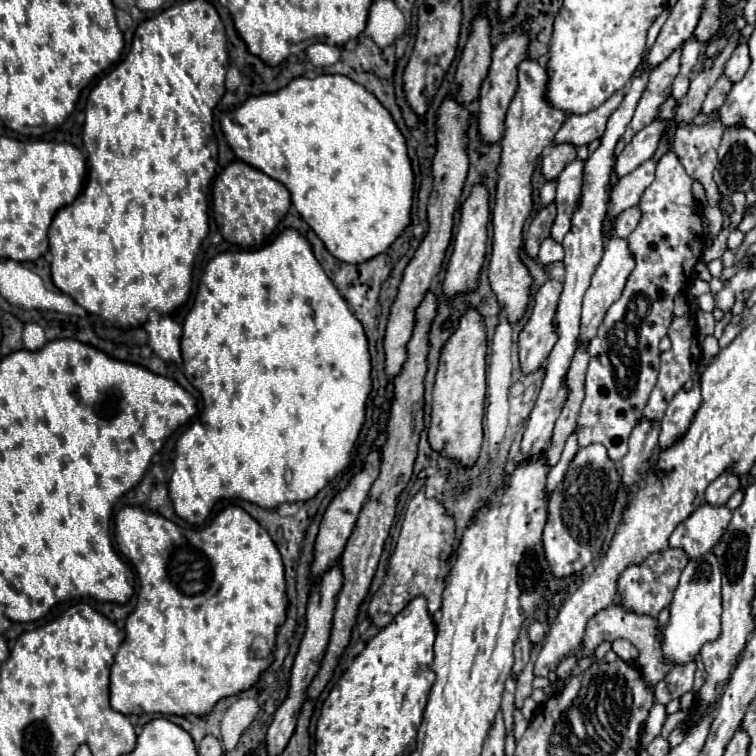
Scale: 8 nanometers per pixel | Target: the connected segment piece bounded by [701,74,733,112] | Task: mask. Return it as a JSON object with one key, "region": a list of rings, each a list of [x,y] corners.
{"region":[[[725,74],[715,82],[715,86],[707,92],[707,98],[703,102],[703,112],[717,112],[717,108],[725,102],[729,90],[731,90],[733,82],[729,82],[729,78],[725,78]]]}

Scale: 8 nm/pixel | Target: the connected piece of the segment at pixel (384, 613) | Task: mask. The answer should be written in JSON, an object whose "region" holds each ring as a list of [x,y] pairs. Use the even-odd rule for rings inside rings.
{"region":[[[417,492],[409,502],[385,582],[369,602],[367,614],[375,626],[387,626],[415,596],[427,598],[431,614],[441,608],[441,594],[445,588],[445,576],[451,570],[455,540],[455,518],[445,510],[443,502],[427,498],[425,492]]]}

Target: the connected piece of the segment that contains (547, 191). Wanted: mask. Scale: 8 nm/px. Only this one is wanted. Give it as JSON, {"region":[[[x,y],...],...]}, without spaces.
{"region":[[[557,180],[545,182],[545,184],[541,186],[541,190],[539,190],[539,204],[541,204],[541,206],[551,204],[553,198],[555,198],[555,192],[557,192]]]}

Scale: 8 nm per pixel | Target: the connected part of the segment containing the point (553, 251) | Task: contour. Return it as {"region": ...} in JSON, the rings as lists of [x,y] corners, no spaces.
{"region":[[[545,238],[543,244],[541,244],[541,250],[539,250],[539,256],[537,256],[543,264],[553,264],[553,262],[559,262],[563,258],[563,250],[561,250],[561,244],[559,242],[553,242],[553,238]]]}

